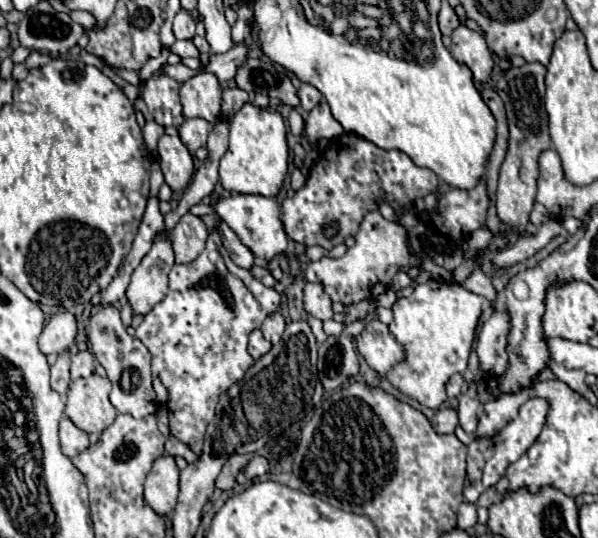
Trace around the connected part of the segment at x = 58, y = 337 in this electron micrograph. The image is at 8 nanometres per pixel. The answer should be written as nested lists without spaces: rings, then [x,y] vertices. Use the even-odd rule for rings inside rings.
[[[56,313],[46,325],[38,339],[38,347],[44,355],[62,353],[74,345],[76,317],[72,313]]]

